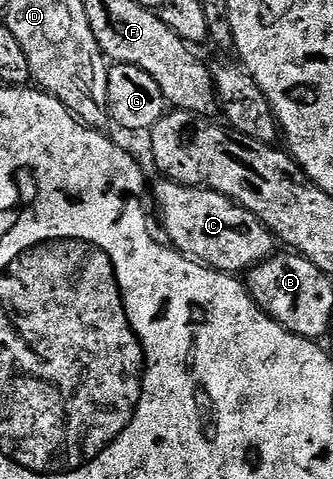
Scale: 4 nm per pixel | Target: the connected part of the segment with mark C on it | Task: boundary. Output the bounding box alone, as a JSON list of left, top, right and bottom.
[156,181,276,275]

